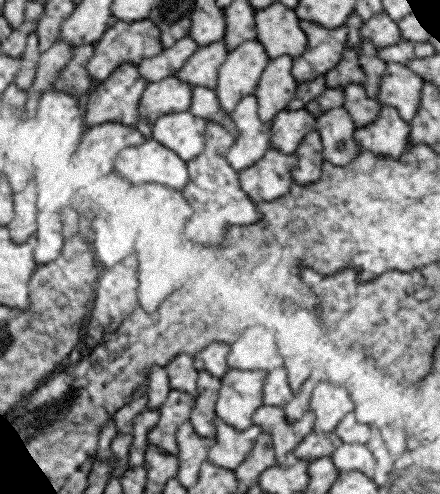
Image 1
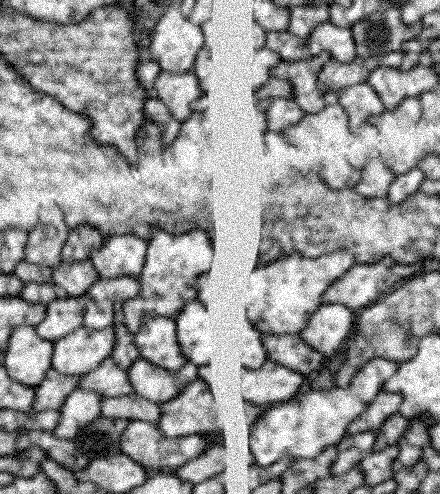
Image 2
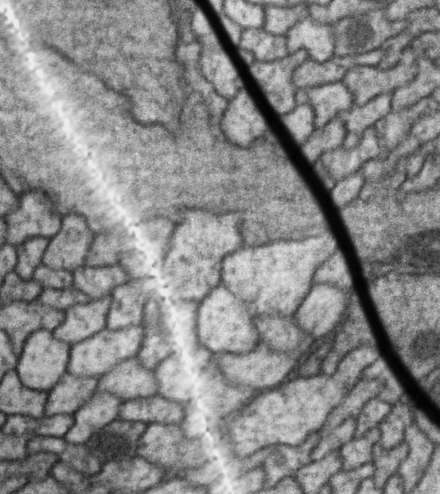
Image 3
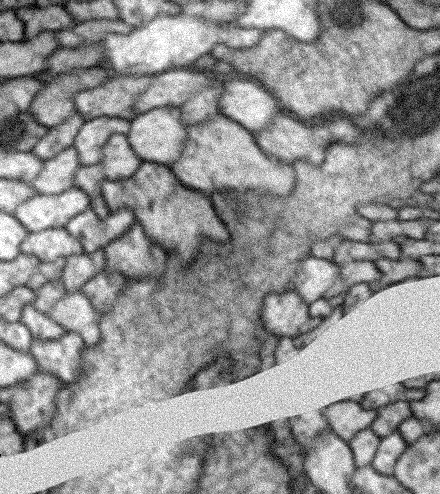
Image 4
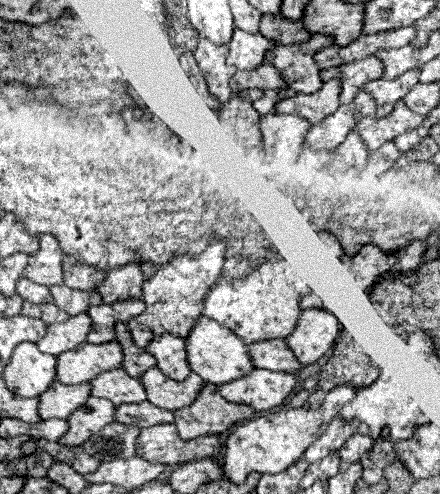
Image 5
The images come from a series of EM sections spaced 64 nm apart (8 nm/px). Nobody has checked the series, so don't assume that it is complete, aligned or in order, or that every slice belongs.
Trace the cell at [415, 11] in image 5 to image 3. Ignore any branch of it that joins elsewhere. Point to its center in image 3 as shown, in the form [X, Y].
[355, 35]

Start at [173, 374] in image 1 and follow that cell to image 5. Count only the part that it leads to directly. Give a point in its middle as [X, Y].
[351, 153]

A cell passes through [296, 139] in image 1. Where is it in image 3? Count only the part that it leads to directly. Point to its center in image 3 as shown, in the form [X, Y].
[98, 282]

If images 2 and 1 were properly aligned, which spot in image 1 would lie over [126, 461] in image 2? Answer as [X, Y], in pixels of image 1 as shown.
[139, 17]

